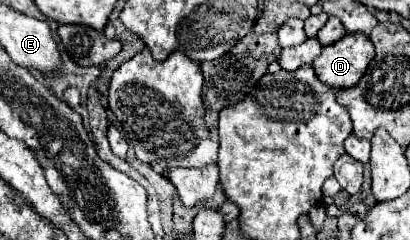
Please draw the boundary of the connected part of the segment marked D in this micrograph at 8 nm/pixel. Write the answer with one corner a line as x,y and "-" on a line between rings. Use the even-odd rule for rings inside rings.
347,33
337,43
323,47
321,55
313,61
313,69
321,83
345,89
359,83
373,57
375,47
367,35

